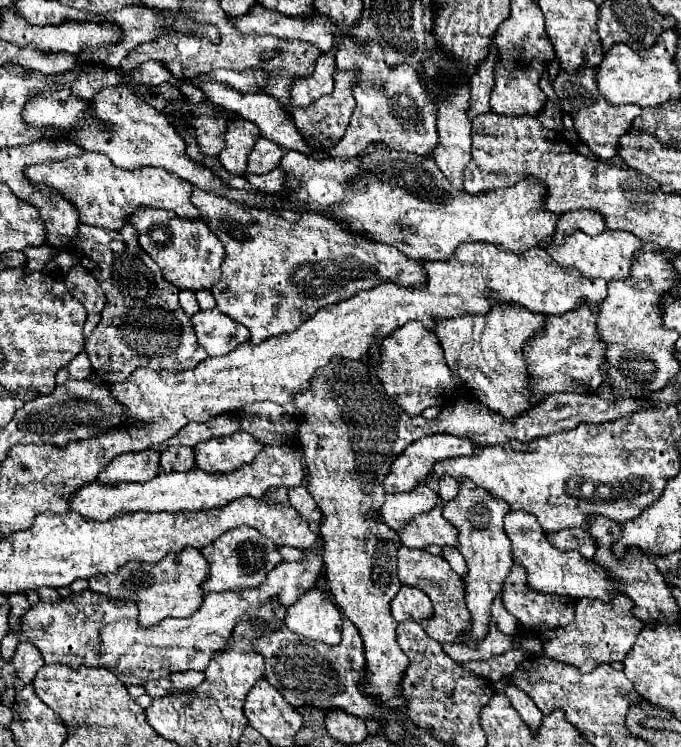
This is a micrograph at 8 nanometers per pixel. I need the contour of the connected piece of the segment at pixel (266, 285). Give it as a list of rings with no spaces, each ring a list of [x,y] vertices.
[[[196,187],[192,203],[200,209],[202,221],[208,223],[226,247],[222,279],[210,289],[216,307],[248,327],[254,345],[268,337],[296,331],[314,311],[364,289],[386,281],[408,289],[424,289],[428,281],[422,263],[404,257],[392,245],[364,241],[364,237],[348,233],[320,213],[304,213],[300,221],[290,223],[264,209],[232,203]]]

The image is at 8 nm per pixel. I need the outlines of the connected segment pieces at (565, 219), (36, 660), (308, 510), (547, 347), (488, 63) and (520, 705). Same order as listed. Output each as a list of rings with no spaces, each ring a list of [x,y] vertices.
[[[572,211],[572,213],[562,213],[556,225],[556,233],[552,237],[546,237],[542,245],[546,245],[550,239],[552,241],[564,241],[568,233],[572,231],[584,231],[586,235],[598,235],[606,229],[604,217],[594,211]]]
[[[20,641],[16,647],[16,653],[12,657],[12,663],[20,677],[18,687],[24,687],[26,683],[32,683],[32,677],[36,677],[36,671],[44,665],[44,659],[36,645],[32,645],[30,641]]]
[[[290,487],[290,503],[296,507],[300,515],[304,515],[310,523],[320,523],[320,511],[318,505],[312,501],[312,495],[306,491],[306,487]]]
[[[582,301],[578,309],[568,311],[564,315],[546,315],[542,329],[536,331],[534,337],[530,337],[526,341],[524,359],[526,359],[526,367],[528,367],[528,391],[532,391],[534,399],[544,399],[550,393],[594,393],[596,391],[596,387],[602,381],[598,367],[604,361],[606,351],[608,351],[608,345],[598,335],[598,327],[596,327],[598,313],[600,313],[598,305],[592,309],[590,303]]]
[[[490,49],[488,59],[476,69],[476,73],[470,79],[470,107],[468,107],[468,119],[474,119],[480,113],[488,113],[490,105],[490,91],[492,91],[492,69],[494,69],[494,59],[496,59],[496,49]]]
[[[512,681],[504,683],[504,693],[506,693],[506,697],[510,699],[510,703],[514,705],[514,709],[518,711],[522,720],[526,721],[526,723],[532,727],[532,731],[536,731],[538,725],[540,725],[542,713],[540,713],[540,709],[536,709],[536,705],[534,705],[532,699],[528,697],[528,693],[524,693],[524,691],[522,691],[520,687],[516,687]]]

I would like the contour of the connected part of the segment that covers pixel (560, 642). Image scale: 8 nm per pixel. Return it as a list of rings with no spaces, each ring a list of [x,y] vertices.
[[[612,595],[610,601],[600,601],[600,599],[580,599],[576,605],[576,619],[562,627],[562,629],[552,629],[546,635],[546,629],[538,631],[538,637],[542,639],[544,645],[544,655],[570,663],[578,667],[582,673],[588,673],[596,669],[602,663],[612,663],[612,661],[622,661],[626,653],[632,649],[636,643],[636,637],[644,623],[632,613],[632,601],[626,595]]]

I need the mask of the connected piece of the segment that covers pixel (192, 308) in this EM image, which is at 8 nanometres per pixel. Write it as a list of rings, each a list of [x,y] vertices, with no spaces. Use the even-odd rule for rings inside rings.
[[[180,291],[180,305],[182,309],[188,313],[188,315],[194,315],[200,311],[198,307],[198,301],[194,297],[194,291]]]

